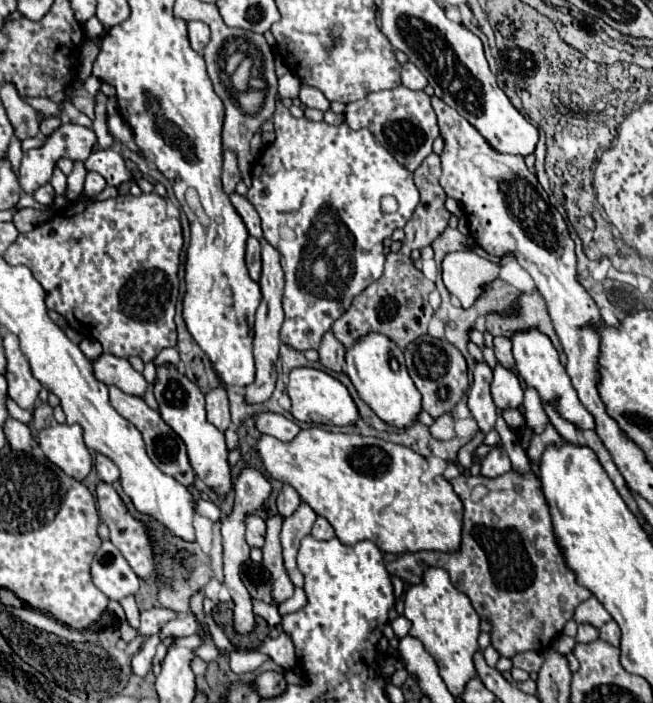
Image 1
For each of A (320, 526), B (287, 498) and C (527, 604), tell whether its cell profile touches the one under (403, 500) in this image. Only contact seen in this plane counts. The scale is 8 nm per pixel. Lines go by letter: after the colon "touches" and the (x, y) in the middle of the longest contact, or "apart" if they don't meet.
A: touches (329, 523)
B: touches (294, 490)
C: touches (440, 549)

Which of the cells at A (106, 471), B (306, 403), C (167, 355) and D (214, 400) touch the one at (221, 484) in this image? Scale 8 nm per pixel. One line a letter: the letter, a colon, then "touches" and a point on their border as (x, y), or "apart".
A: apart
B: apart
C: touches (167, 362)
D: touches (208, 420)

